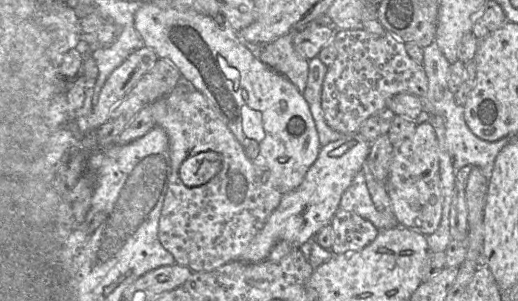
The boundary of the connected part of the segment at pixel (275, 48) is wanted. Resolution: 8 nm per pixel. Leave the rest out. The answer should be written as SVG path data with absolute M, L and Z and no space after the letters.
M292 31L263 45L258 59L286 77L302 94L306 88L309 70L308 60L299 55L294 48L294 37L297 32Z

